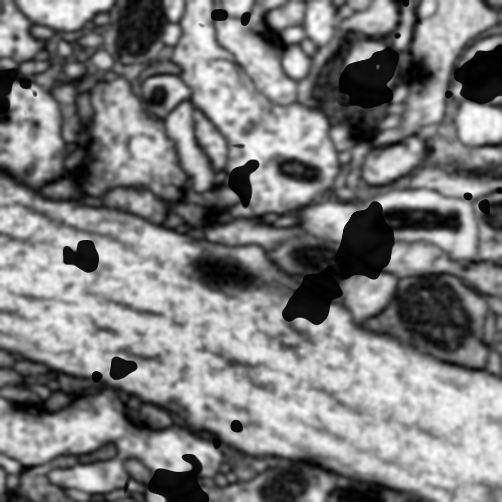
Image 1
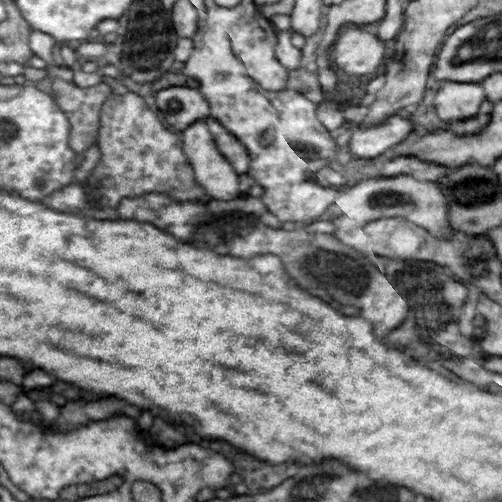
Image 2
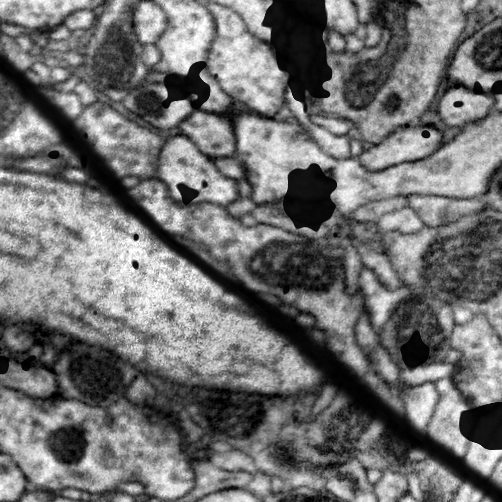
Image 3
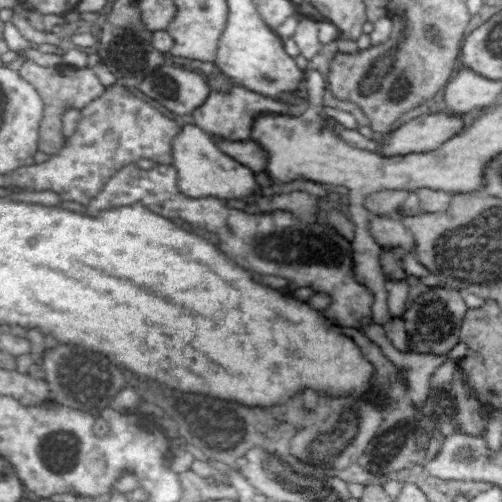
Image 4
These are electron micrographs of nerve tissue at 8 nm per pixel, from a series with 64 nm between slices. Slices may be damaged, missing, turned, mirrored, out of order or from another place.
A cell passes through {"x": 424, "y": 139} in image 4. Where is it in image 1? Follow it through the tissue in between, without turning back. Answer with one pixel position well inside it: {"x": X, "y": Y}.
{"x": 384, "y": 165}

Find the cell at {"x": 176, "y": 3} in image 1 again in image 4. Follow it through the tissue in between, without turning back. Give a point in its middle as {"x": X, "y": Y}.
{"x": 157, "y": 9}

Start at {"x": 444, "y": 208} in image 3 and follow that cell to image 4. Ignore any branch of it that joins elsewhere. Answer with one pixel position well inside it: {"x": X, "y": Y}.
{"x": 434, "y": 202}

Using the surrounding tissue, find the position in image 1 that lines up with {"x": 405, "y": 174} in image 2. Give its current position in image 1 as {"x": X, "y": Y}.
{"x": 426, "y": 194}

